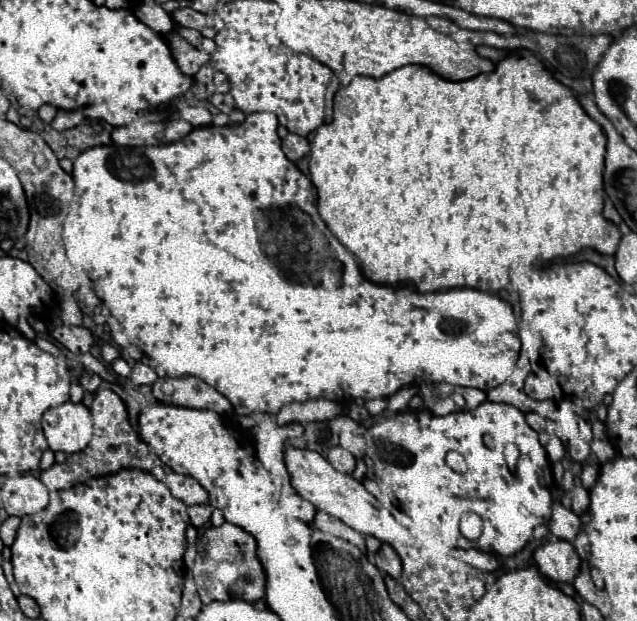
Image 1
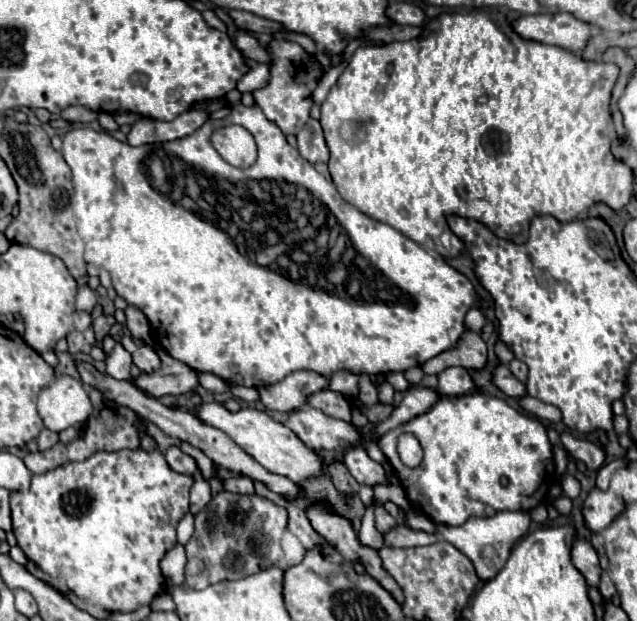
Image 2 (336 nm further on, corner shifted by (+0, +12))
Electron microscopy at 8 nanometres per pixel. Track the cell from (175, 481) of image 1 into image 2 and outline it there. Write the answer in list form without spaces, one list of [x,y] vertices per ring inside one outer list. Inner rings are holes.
[[[176,446],[168,448],[168,452],[166,452],[166,462],[168,462],[168,466],[170,466],[174,472],[178,472],[178,474],[194,476],[194,472],[198,470],[194,458],[190,458],[188,454],[184,454],[184,452],[182,452],[180,448],[176,448]]]

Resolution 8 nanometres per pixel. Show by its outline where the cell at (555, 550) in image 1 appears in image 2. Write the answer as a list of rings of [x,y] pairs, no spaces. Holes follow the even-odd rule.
[[[574,540],[570,556],[572,556],[572,564],[586,578],[588,586],[598,586],[602,570],[598,564],[598,554],[592,548],[592,544],[586,540]]]

